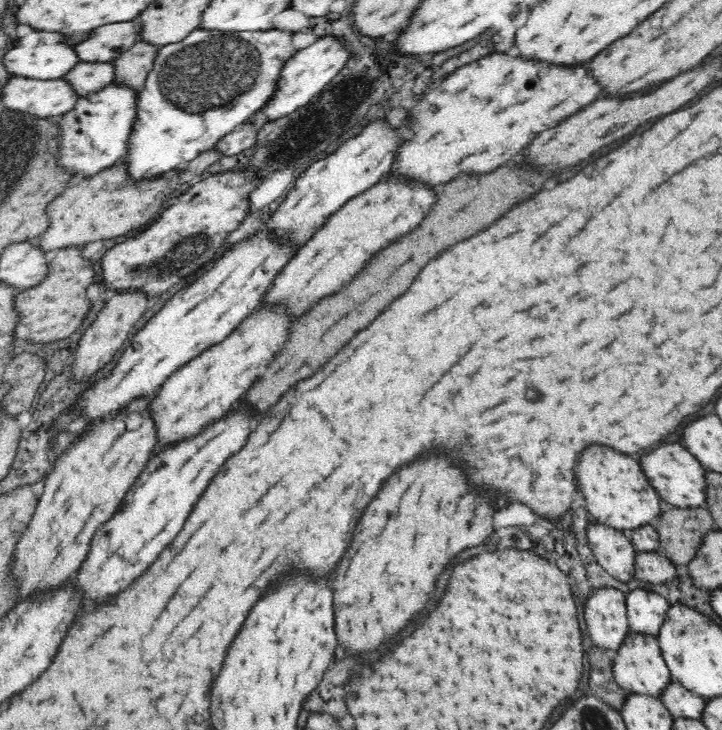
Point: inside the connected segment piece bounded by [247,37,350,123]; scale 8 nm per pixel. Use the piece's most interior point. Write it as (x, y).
(306, 73)

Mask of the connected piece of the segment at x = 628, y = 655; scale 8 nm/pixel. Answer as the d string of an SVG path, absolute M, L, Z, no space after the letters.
M628 632L623 643L616 650L611 665L612 681L628 693L658 697L660 692L670 684L671 676L666 661L660 651L658 639L654 635Z

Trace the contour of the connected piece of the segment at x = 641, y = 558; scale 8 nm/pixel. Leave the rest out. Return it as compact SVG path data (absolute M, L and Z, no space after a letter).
M636 551L634 556L634 578L645 580L652 584L670 582L674 576L679 575L682 569L672 565L670 559L664 557L659 551Z

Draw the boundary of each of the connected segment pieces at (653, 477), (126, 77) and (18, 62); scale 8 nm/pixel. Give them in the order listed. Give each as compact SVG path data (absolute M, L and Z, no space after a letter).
M680 444L660 446L652 452L648 452L646 456L642 456L640 466L642 466L648 482L656 491L656 495L660 497L660 501L680 509L705 506L704 470L698 464L698 460L684 446L680 446Z
M136 41L126 52L116 56L112 63L114 78L110 84L120 85L140 91L144 88L144 82L148 72L152 70L154 56L160 46L150 45L144 41Z
M36 32L16 40L16 45L2 55L1 64L11 77L24 77L38 80L60 79L68 70L78 63L78 55L72 45L64 43L64 35L60 33Z

